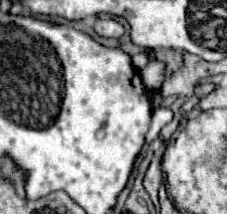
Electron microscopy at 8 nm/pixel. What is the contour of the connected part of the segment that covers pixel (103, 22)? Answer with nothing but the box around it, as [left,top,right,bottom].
[93,18,123,38]

